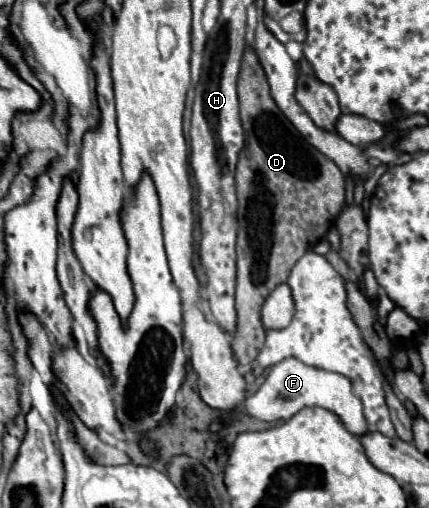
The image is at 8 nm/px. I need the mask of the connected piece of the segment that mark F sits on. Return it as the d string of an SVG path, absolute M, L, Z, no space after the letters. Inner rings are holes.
M285 359L277 365L273 365L271 373L267 375L265 383L259 387L255 395L249 395L245 401L245 409L251 417L261 421L287 421L289 417L297 415L303 407L323 407L333 411L341 417L341 421L349 427L349 431L357 437L363 437L369 433L361 399L353 393L353 385L347 377L341 377L339 373L309 367L297 359Z

